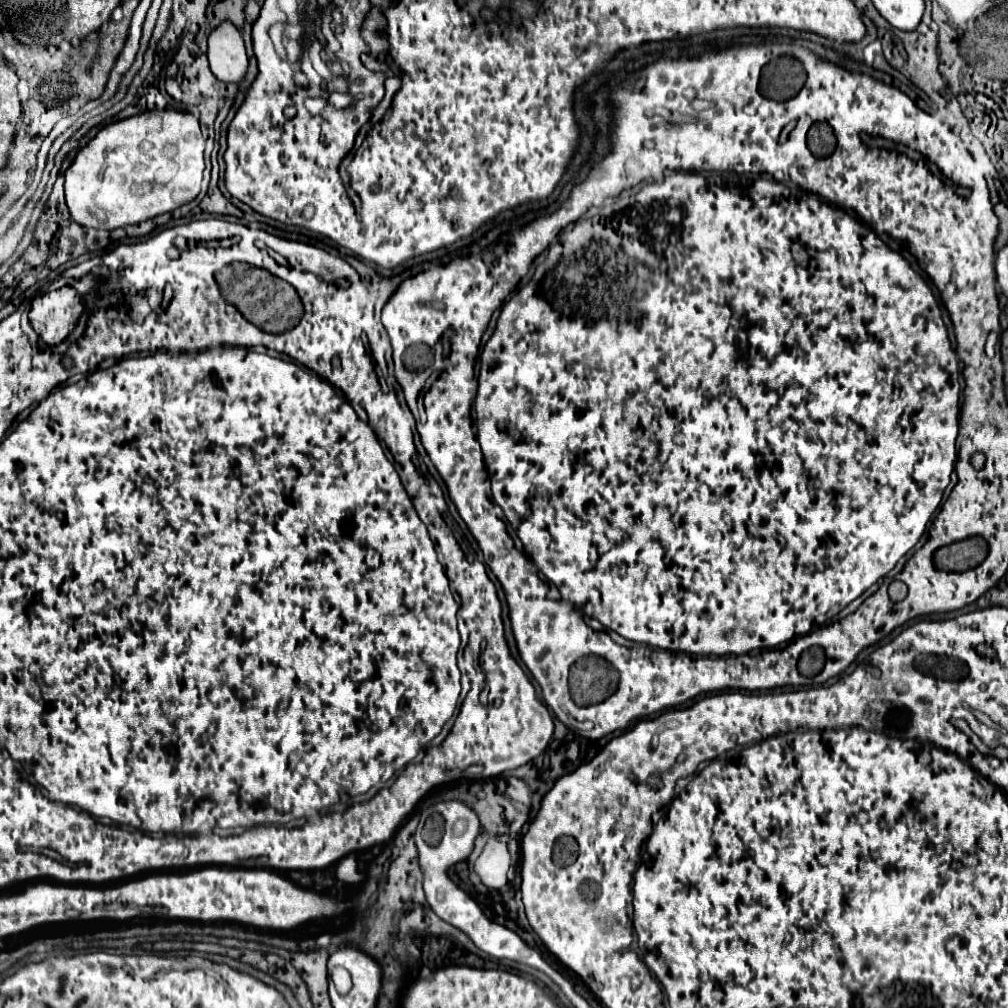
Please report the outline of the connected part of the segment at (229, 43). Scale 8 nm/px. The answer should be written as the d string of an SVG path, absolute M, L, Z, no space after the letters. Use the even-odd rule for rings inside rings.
M221 21L209 35L209 65L213 75L225 83L239 83L247 73L247 55L239 29L231 21Z

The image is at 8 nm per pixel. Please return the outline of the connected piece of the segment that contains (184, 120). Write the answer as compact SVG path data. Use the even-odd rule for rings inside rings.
M145 111L103 127L65 171L65 201L83 227L117 229L191 203L203 177L205 139L199 121L183 111Z

